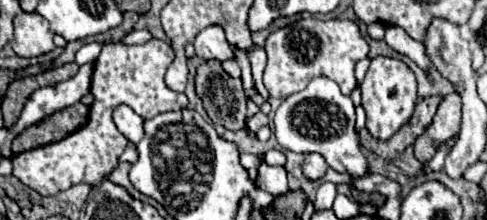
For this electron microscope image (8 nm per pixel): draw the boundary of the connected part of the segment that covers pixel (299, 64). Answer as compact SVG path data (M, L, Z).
M300 18L284 28L274 30L266 38L268 64L264 70L264 86L272 98L286 98L298 90L304 90L314 78L326 76L334 80L344 94L350 94L356 86L354 66L368 54L370 46L360 28L352 20L316 20Z

